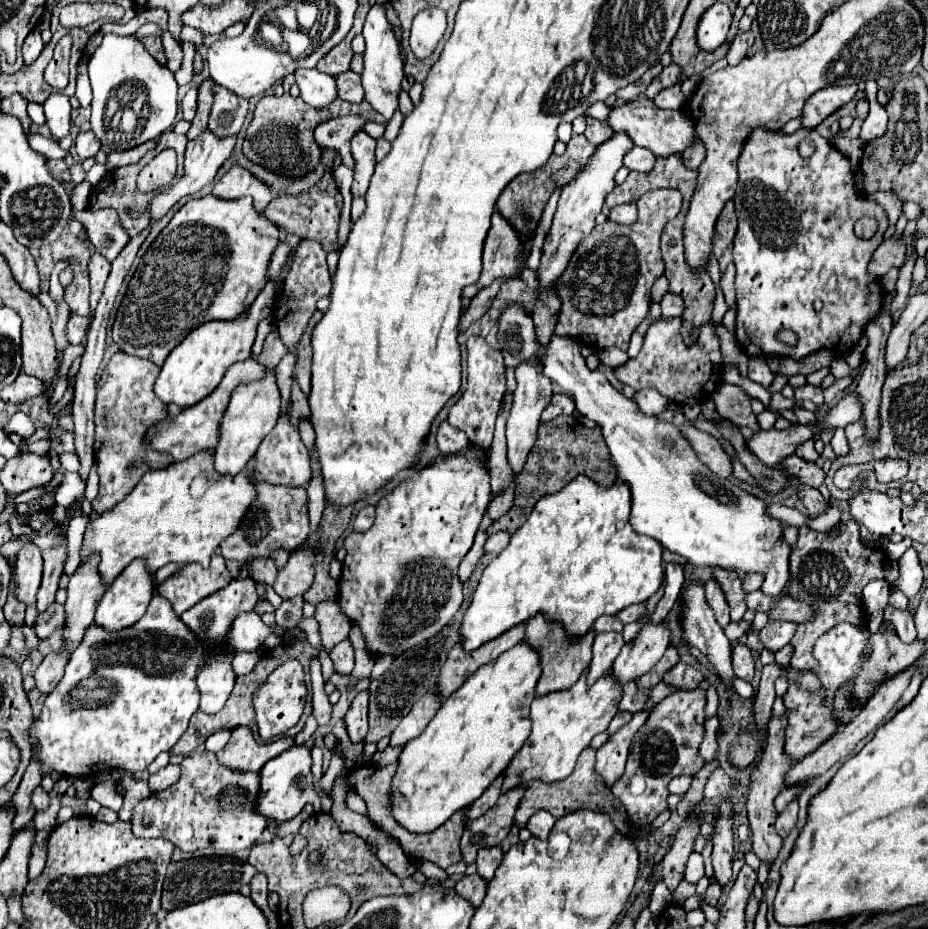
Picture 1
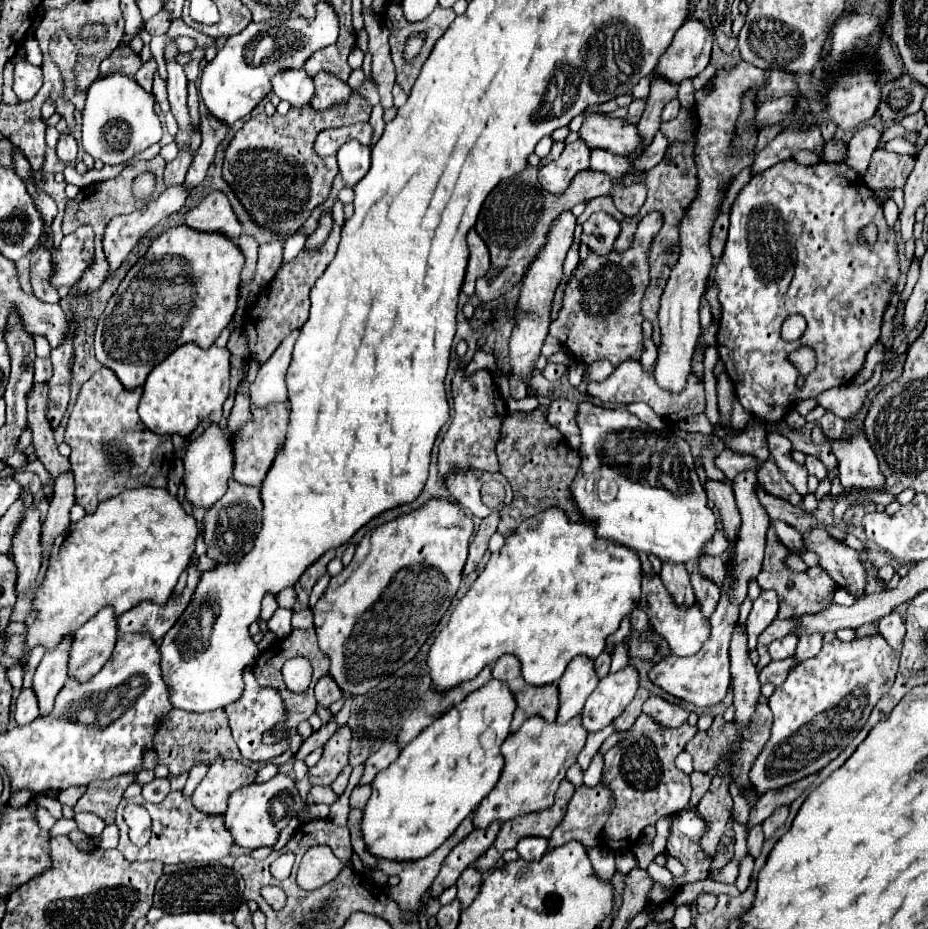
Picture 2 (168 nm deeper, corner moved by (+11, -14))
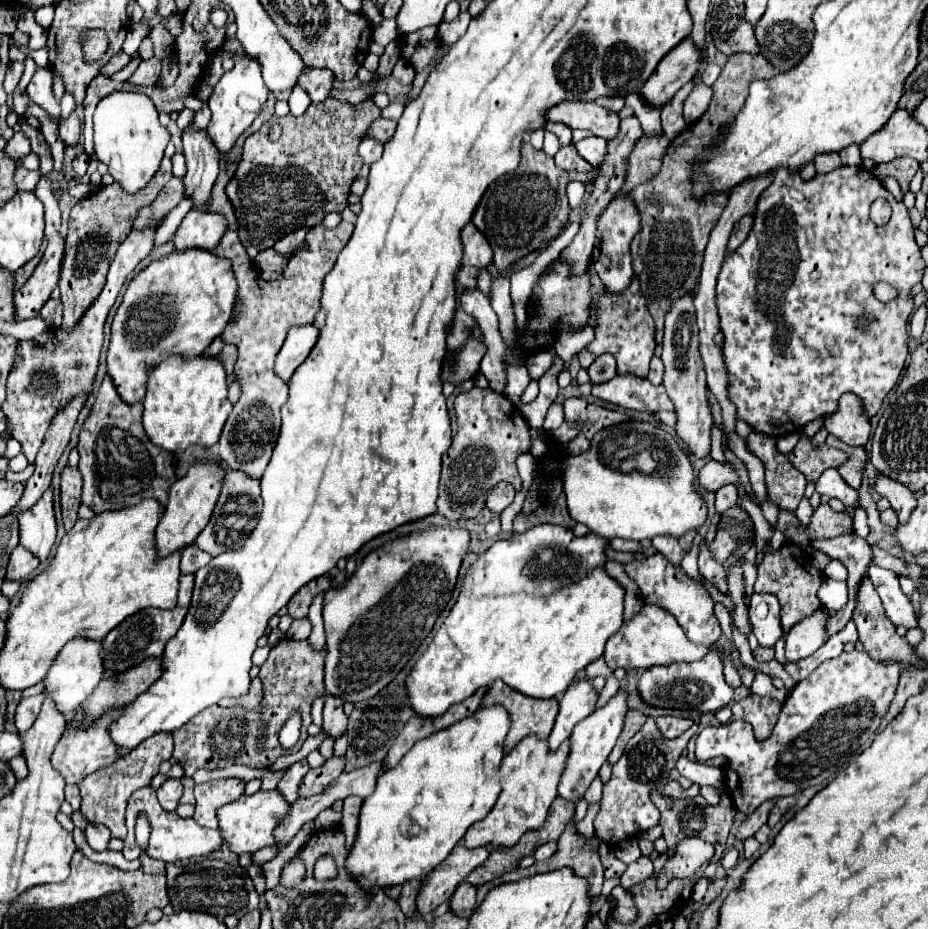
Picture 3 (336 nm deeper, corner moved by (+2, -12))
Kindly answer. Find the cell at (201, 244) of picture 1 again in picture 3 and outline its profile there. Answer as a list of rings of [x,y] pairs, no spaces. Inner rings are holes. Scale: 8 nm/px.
[[[173,250],[169,256],[153,260],[147,268],[143,268],[129,282],[129,288],[111,324],[107,372],[113,378],[119,396],[129,404],[139,402],[145,398],[149,370],[153,370],[161,360],[173,354],[187,354],[187,356],[203,354],[209,348],[209,344],[225,330],[225,324],[229,324],[235,298],[237,298],[237,278],[233,274],[231,262],[227,258],[211,254],[211,250]]]

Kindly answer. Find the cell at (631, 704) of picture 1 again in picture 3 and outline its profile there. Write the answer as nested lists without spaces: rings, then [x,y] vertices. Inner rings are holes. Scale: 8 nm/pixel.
[[[598,775],[585,792],[584,798],[586,799],[588,804],[599,802],[602,798],[602,790],[603,790],[603,784]]]

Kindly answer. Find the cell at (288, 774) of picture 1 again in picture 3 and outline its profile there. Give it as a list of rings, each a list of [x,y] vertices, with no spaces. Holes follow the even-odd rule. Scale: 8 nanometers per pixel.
[[[277,788],[275,790],[259,790],[251,796],[243,794],[239,800],[225,804],[221,810],[217,810],[223,838],[235,854],[257,852],[265,846],[273,846],[273,826],[277,826],[277,822],[281,822],[281,818],[285,818],[285,814],[289,814],[289,802]]]

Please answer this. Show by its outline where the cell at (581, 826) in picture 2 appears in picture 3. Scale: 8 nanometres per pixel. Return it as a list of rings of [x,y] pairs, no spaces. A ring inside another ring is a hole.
[[[571,818],[569,826],[565,828],[565,832],[561,834],[561,838],[557,842],[557,852],[553,854],[553,858],[535,862],[533,866],[529,866],[525,870],[513,870],[503,876],[503,882],[513,882],[513,880],[525,878],[525,876],[551,872],[551,870],[569,866],[575,870],[575,874],[585,876],[589,880],[589,886],[591,886],[589,894],[599,896],[601,886],[603,886],[603,864],[601,864],[601,856],[599,856],[601,838],[597,838],[597,836],[585,838],[577,832],[575,826],[577,826],[577,822],[575,822],[575,818]]]

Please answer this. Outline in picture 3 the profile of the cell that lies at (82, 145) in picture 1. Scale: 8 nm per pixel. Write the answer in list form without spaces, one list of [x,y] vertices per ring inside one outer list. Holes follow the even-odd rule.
[[[71,114],[65,122],[59,124],[59,136],[61,140],[65,142],[67,148],[73,148],[79,144],[79,138],[81,138],[81,122],[75,114]]]

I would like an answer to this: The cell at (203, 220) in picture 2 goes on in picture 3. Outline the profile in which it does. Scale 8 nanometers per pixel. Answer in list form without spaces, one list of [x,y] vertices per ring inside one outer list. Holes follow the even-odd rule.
[[[191,210],[177,228],[175,248],[207,248],[213,250],[227,230],[227,220],[219,212]]]

